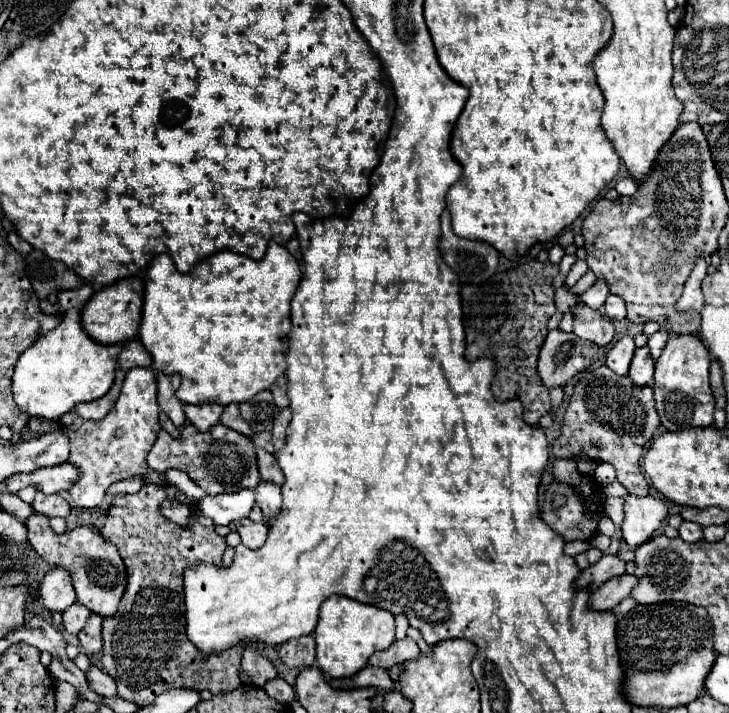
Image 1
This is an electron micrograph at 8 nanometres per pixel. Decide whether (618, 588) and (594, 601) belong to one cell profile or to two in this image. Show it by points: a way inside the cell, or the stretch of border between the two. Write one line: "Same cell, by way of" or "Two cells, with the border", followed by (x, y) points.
Same cell, by way of (606, 592)

